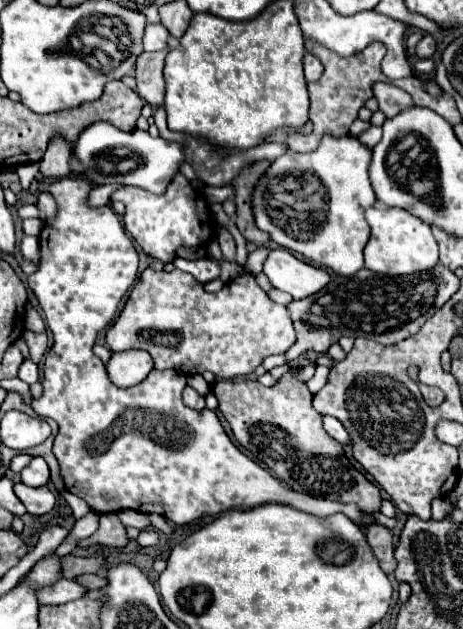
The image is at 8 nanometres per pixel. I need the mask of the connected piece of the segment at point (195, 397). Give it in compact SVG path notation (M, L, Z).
M185 386L185 390L183 390L183 402L189 408L195 408L195 410L203 410L205 408L205 398L197 390L193 390L191 386Z

